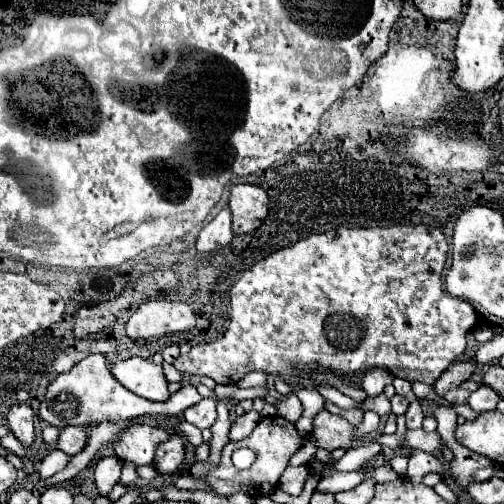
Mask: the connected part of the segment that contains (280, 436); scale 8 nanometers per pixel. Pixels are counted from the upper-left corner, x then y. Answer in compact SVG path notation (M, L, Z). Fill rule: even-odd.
M268 416L262 417L258 426L254 428L254 432L240 440L240 442L228 442L220 454L220 464L218 466L210 466L210 464L204 464L204 462L196 462L192 466L192 478L196 480L202 480L208 484L208 490L212 490L216 496L232 496L236 492L244 492L252 498L260 498L260 496L270 496L276 486L278 486L278 480L282 476L282 472L290 466L290 458L292 454L296 454L304 444L304 438L298 434L298 431L293 423L283 421L282 417ZM236 448L252 448L258 458L256 462L248 468L248 470L238 470L234 468L230 456Z

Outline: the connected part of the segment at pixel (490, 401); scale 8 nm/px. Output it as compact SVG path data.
M482 384L480 390L476 390L474 394L471 394L468 398L467 404L472 410L481 413L486 411L495 410L500 400L500 396L486 384Z

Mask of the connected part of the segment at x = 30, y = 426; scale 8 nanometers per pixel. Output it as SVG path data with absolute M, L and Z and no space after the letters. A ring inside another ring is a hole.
M14 404L10 406L6 414L8 426L14 432L14 436L24 444L32 446L34 444L34 410L30 404Z

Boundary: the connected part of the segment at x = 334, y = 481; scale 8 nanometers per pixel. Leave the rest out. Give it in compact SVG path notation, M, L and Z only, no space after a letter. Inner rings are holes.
M348 472L348 474L334 474L330 478L322 478L316 486L316 492L330 492L330 494L338 494L344 490L352 490L356 488L360 482L364 480L364 474L358 472Z

